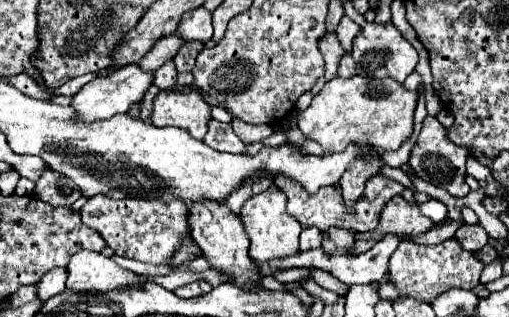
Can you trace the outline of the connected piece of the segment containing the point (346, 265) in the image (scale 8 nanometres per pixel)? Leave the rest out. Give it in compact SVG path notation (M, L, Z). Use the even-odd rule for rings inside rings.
M385 235L381 241L377 241L375 245L373 245L373 249L369 249L367 253L363 253L363 255L357 255L357 257L343 257L343 255L331 255L331 257L327 257L325 253L323 253L323 249L311 249L311 251L301 251L301 253L297 253L297 255L293 255L293 257L285 257L285 259L281 259L281 261L269 261L269 263L265 263L265 265L261 265L261 275L271 275L275 269L289 269L289 267L317 267L317 269L323 269L323 271L329 271L333 277L337 277L341 283L345 283L345 285L355 285L355 283L371 283L371 281L377 281L379 283L379 297L381 299L395 299L395 297L399 297L399 293L397 293L397 289L391 285L391 281L387 281L387 283L383 283L383 279L387 277L387 273L389 273L389 257L391 257L391 253L397 249L397 243L401 241L401 237L397 237L397 235Z

